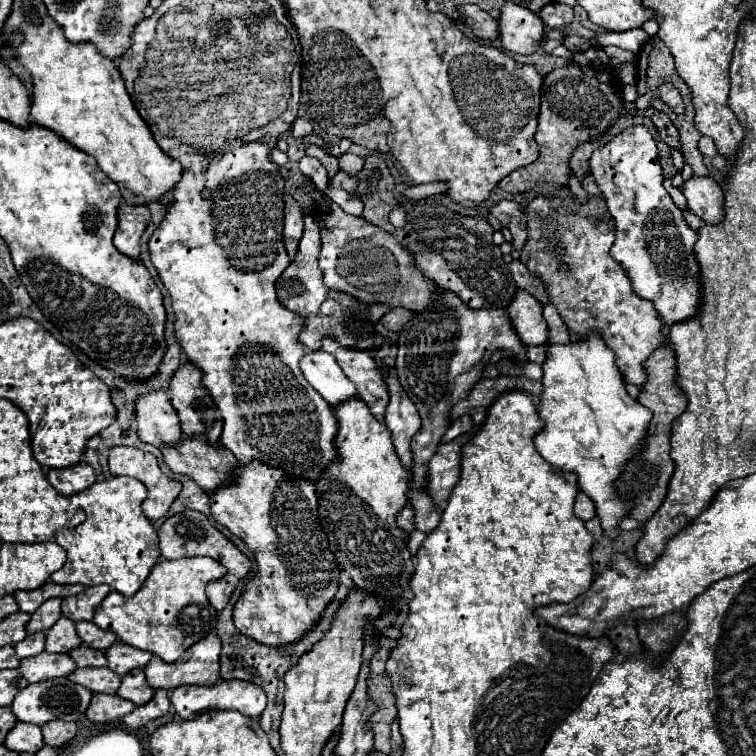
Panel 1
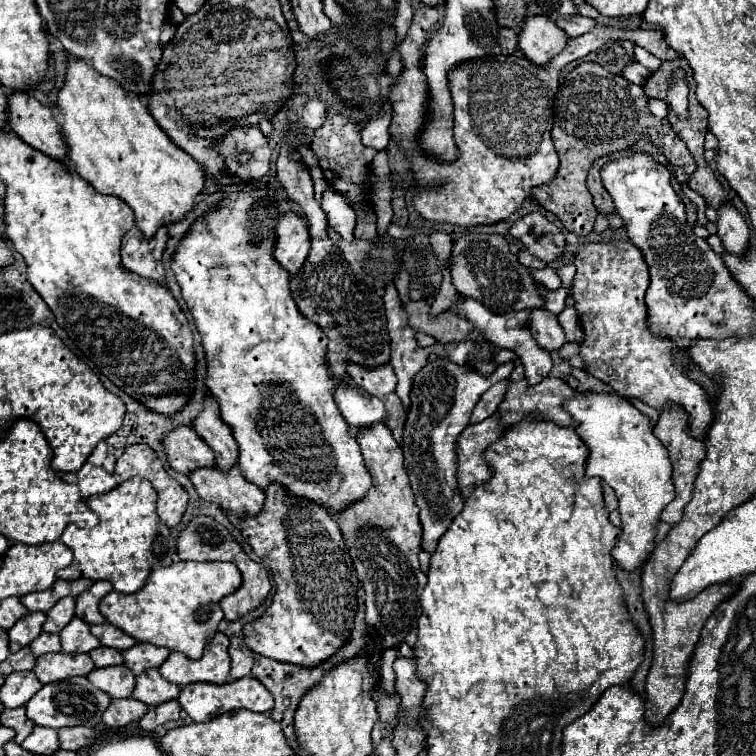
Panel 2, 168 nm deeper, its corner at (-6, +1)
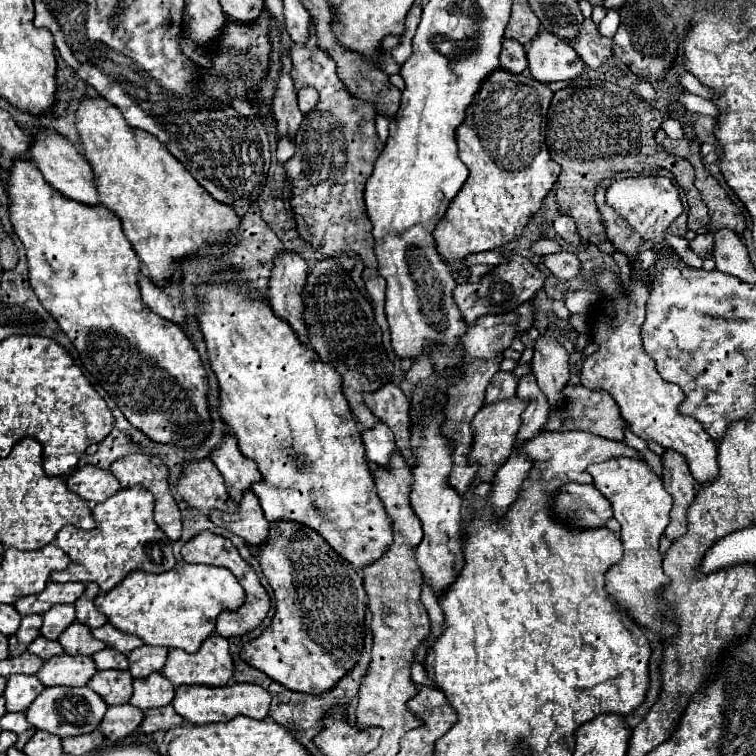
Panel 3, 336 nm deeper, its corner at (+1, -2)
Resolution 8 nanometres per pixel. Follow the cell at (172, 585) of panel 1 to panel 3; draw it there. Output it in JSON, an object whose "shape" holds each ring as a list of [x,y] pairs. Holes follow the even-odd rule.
{"shape":[[[179,563],[169,573],[153,575],[153,573],[129,573],[117,589],[111,589],[109,593],[97,595],[97,609],[107,615],[109,623],[125,633],[137,635],[145,645],[161,645],[167,649],[183,649],[187,653],[197,653],[201,643],[215,631],[215,619],[225,609],[237,609],[245,601],[245,591],[239,585],[237,577],[223,567],[211,567],[211,565],[189,565]]]}

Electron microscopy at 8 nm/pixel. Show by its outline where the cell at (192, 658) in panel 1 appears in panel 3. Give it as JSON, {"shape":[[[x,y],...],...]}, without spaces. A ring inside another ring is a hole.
{"shape":[[[209,635],[197,653],[173,649],[161,671],[175,687],[179,685],[209,685],[223,687],[233,675],[233,661],[225,637]]]}

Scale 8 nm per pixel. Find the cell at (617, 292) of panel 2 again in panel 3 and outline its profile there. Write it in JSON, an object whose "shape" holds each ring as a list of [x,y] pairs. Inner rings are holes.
{"shape":[[[651,249],[639,251],[631,267],[631,281],[625,287],[619,273],[607,269],[595,269],[587,283],[599,291],[601,303],[589,313],[589,335],[597,343],[597,351],[587,357],[581,371],[581,385],[589,389],[607,391],[621,409],[621,417],[631,425],[631,431],[645,441],[657,441],[663,447],[677,449],[685,455],[691,475],[699,483],[709,483],[717,477],[717,443],[705,433],[703,425],[679,413],[685,393],[679,385],[663,381],[655,369],[655,361],[643,351],[641,325],[645,319],[645,303],[649,299],[649,285],[643,281],[647,269],[655,263],[657,255]]]}

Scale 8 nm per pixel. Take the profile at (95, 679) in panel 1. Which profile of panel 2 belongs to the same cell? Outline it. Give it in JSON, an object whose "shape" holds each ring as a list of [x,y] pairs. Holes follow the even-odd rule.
{"shape":[[[124,664],[122,666],[110,666],[110,668],[96,668],[86,678],[96,688],[110,694],[112,698],[128,698],[136,686],[136,676]]]}

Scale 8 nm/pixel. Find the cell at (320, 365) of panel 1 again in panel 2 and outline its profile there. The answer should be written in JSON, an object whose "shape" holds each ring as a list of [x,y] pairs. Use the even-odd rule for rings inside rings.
{"shape":[[[340,382],[336,388],[336,404],[344,416],[344,420],[352,428],[368,428],[378,422],[386,420],[386,406],[378,398],[372,398],[370,394],[364,394],[358,386],[348,386]]]}

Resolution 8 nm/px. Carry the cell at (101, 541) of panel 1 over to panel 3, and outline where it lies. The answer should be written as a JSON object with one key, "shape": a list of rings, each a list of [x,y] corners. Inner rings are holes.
{"shape":[[[143,485],[129,489],[119,489],[113,497],[97,503],[93,509],[93,519],[97,529],[83,531],[79,527],[65,527],[57,533],[55,543],[69,555],[71,563],[63,571],[53,571],[51,581],[67,583],[97,583],[101,591],[111,591],[119,585],[127,573],[143,569],[147,573],[165,573],[175,567],[175,557],[171,551],[169,537],[153,521],[153,493]]]}

